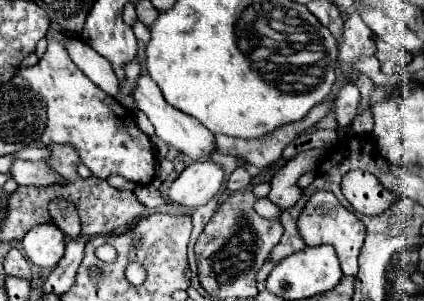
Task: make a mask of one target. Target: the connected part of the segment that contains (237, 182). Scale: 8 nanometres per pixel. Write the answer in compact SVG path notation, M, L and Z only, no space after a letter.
M236 168L236 170L230 174L228 182L226 182L226 188L228 188L230 192L246 190L248 186L250 186L250 174L248 174L244 168Z

